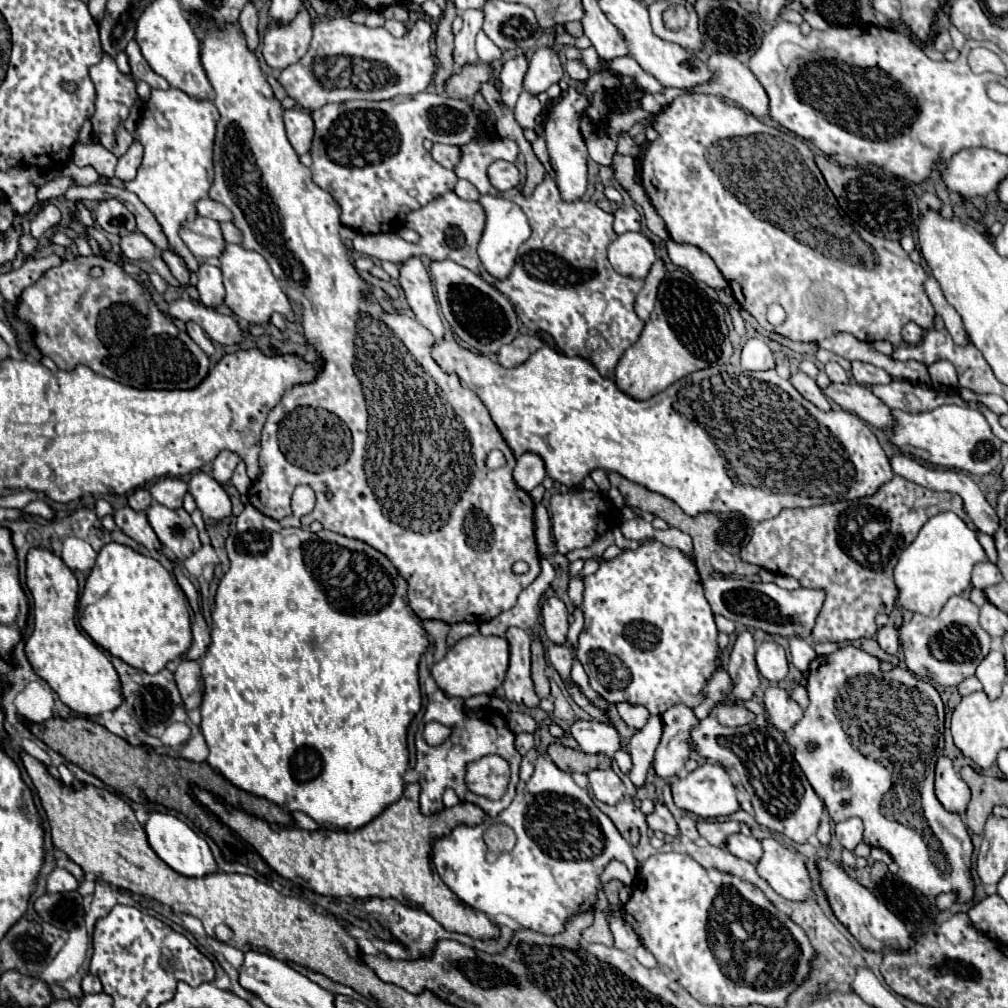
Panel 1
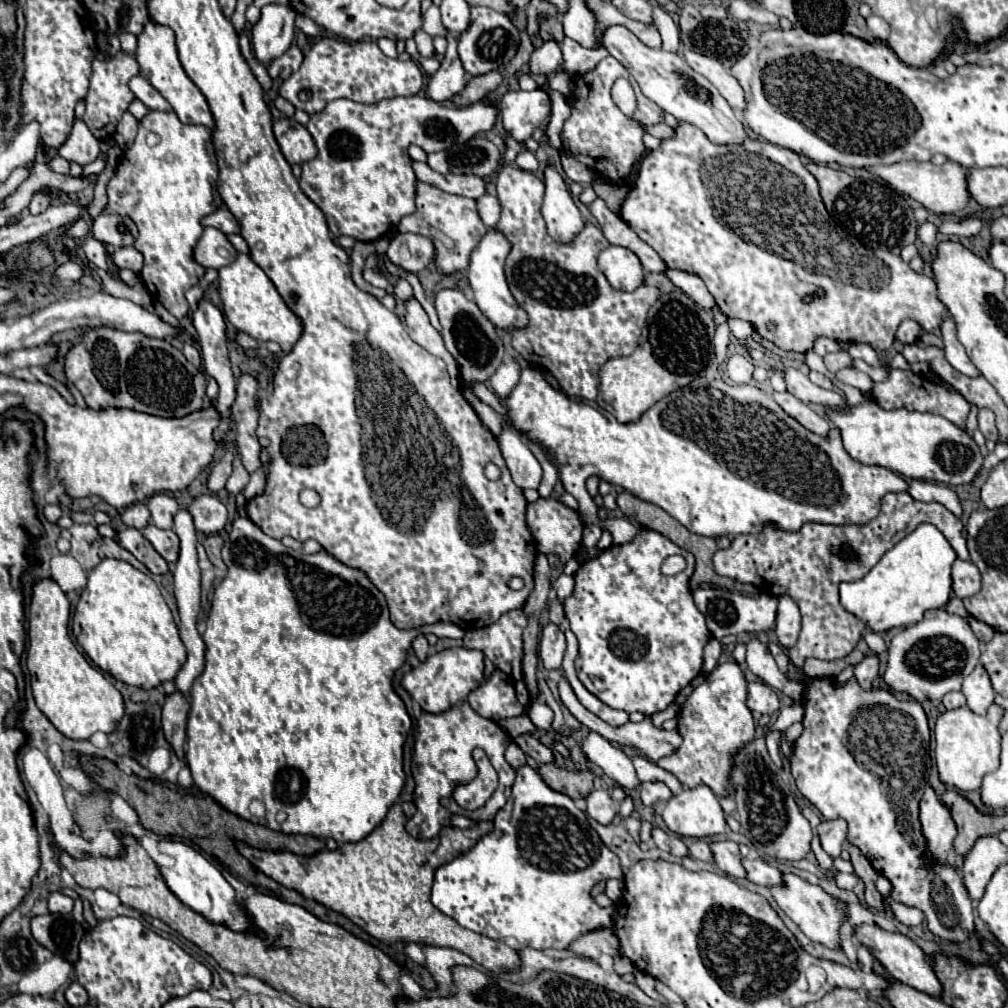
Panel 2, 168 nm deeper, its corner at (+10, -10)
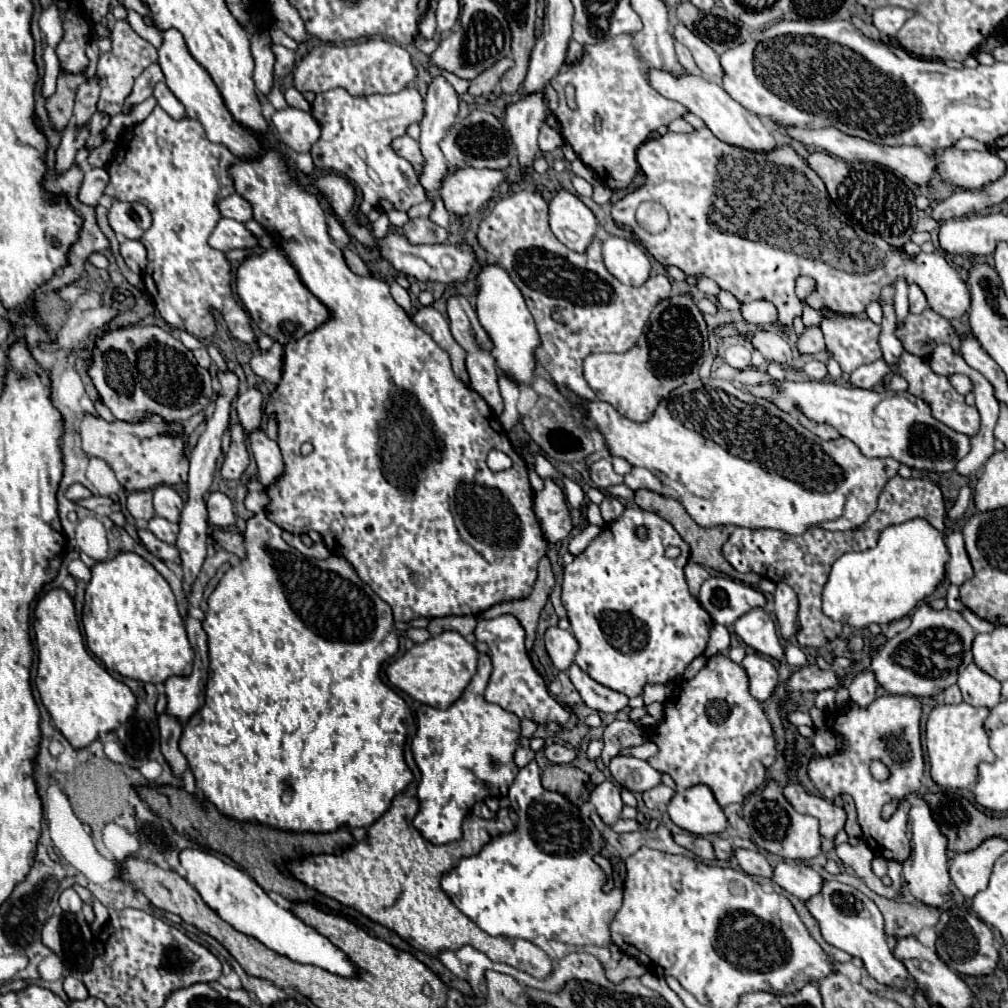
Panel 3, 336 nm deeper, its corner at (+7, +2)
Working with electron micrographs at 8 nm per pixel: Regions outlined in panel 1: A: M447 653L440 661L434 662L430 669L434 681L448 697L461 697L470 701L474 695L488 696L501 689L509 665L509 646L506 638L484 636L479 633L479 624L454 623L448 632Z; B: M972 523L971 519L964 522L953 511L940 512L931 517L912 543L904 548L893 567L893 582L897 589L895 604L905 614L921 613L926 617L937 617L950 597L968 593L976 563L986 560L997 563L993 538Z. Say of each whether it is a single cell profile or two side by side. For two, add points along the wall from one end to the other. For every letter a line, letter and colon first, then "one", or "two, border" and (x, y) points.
A: two, border (478, 632), (464, 636), (450, 643)
B: two, border (966, 522), (965, 524), (975, 535), (988, 559)

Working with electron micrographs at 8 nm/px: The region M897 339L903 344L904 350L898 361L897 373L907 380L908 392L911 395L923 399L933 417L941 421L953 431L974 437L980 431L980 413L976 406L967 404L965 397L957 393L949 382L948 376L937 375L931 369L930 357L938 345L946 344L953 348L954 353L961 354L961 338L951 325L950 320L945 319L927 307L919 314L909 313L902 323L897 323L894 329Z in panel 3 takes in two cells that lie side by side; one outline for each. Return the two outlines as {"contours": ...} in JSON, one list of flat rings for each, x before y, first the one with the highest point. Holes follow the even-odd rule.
{"contours":[[[927,307,919,314,909,313,902,323,894,329,897,339,903,344,904,350,917,357,930,359,938,345,946,344,953,348,954,353,961,354,961,338,945,319]],[[903,350,903,354,898,361,897,373,907,380,909,384,908,392,917,398,923,399,929,405,931,413,937,421,941,421,953,431,967,435,970,438,980,431,980,413,976,406,967,404,965,397,955,391,953,385,949,382,948,376,934,373,931,369,930,359,917,357,917,355,912,355,912,353]]]}

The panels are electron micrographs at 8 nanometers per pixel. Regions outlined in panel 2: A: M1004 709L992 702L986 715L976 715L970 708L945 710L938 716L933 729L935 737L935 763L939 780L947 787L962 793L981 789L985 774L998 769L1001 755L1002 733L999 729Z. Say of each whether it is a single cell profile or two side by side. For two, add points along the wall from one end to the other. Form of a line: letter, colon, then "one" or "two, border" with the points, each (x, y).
A: one

